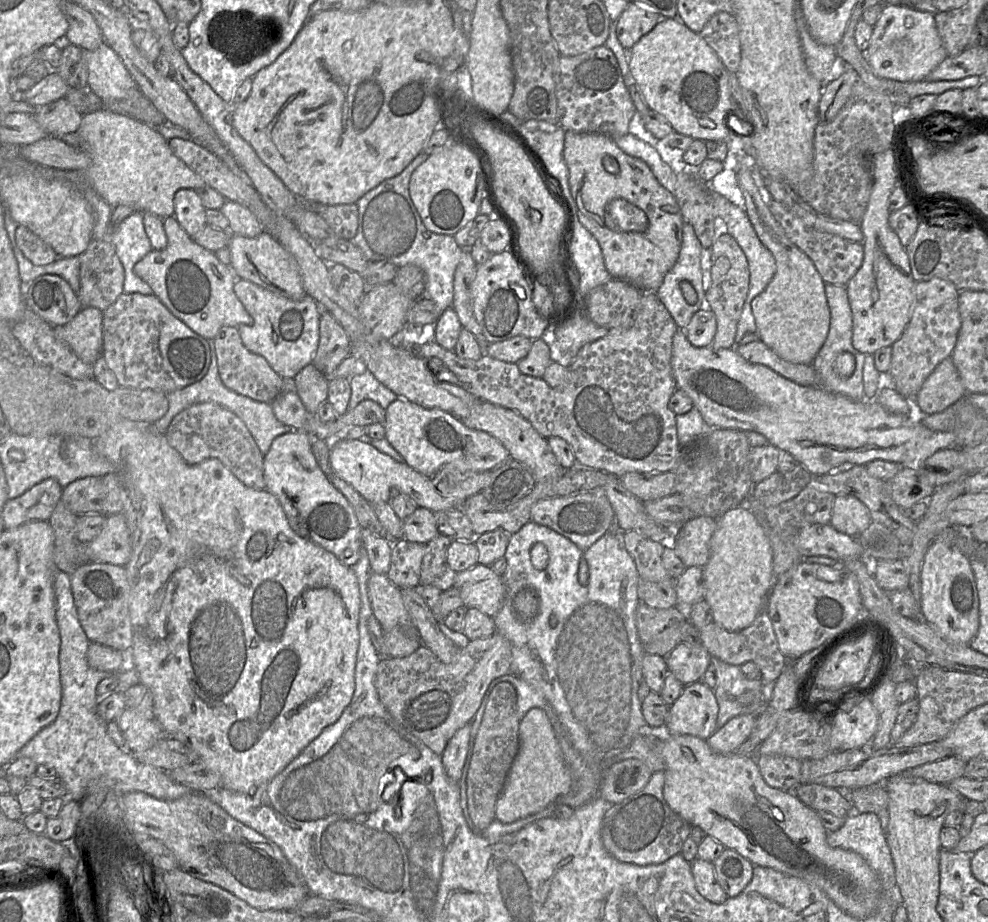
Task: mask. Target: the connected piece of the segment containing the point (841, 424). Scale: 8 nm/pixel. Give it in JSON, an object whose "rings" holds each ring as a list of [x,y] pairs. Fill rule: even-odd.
{"rings":[[[679,327],[673,335],[671,365],[676,387],[691,398],[709,428],[758,432],[769,444],[790,453],[813,476],[835,472],[845,463],[865,466],[874,460],[890,461],[902,468],[918,468],[912,466],[916,443],[919,434],[928,434],[929,429],[922,423],[911,421],[907,415],[888,411],[878,401],[853,400],[822,387],[799,385],[765,365],[746,361],[734,348],[694,347],[688,341],[685,329]]]}

